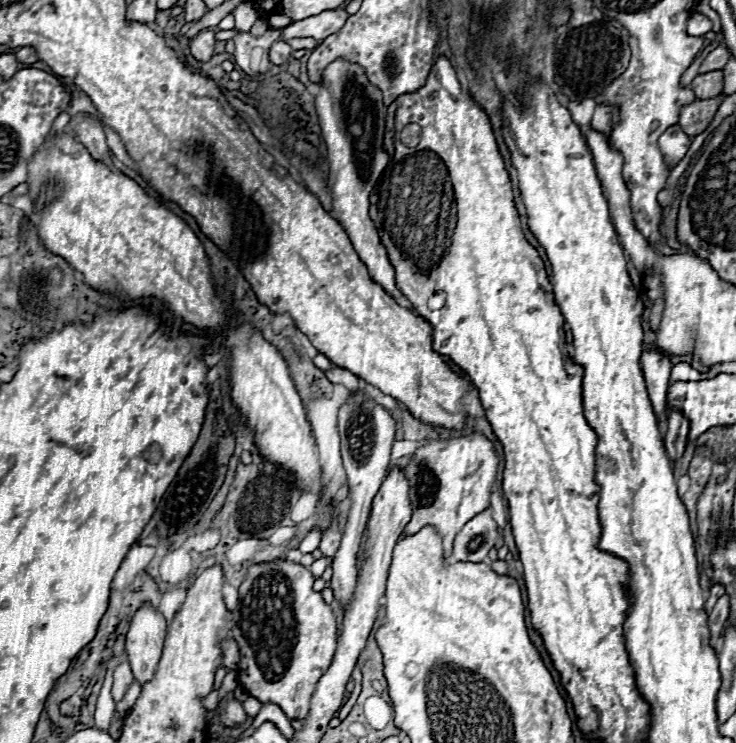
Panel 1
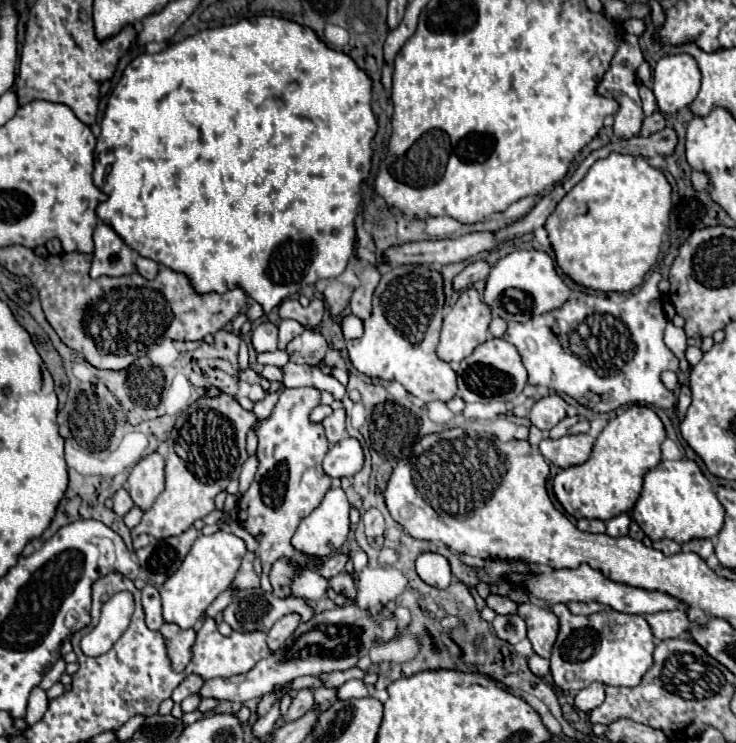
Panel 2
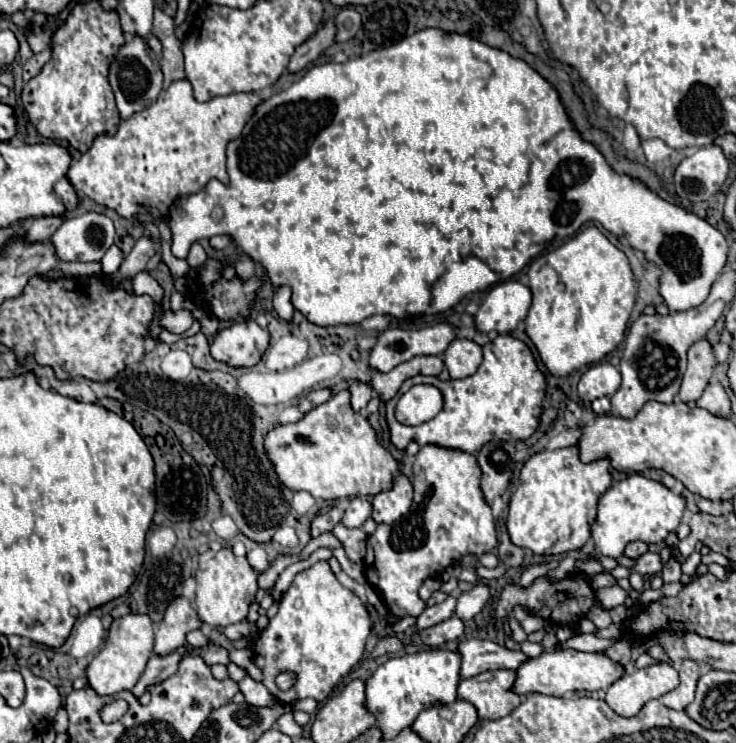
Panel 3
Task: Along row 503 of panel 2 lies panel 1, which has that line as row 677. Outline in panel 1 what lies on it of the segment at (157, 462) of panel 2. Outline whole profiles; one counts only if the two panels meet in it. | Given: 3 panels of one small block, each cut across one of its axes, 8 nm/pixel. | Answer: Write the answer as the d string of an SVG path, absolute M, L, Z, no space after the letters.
M142 606L130 622L126 634L126 652L132 674L140 686L154 678L166 640L166 622L152 606Z

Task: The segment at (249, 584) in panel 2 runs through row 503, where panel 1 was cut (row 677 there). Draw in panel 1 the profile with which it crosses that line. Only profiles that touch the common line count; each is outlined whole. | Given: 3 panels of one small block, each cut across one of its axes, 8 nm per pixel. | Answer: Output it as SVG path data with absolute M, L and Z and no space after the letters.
M286 560L250 566L246 580L240 586L240 604L232 612L232 636L240 646L238 680L250 696L262 704L278 704L292 720L304 720L310 710L312 692L320 676L332 664L336 652L336 616L322 600L320 592L312 590L314 578L310 570Z

